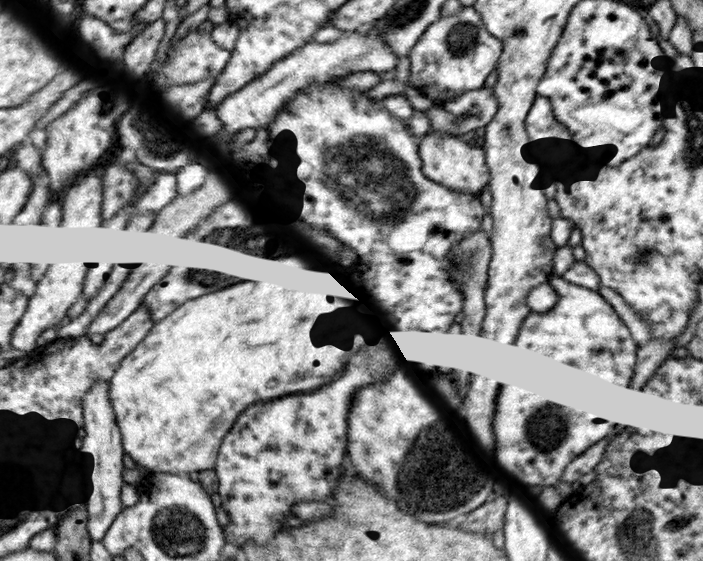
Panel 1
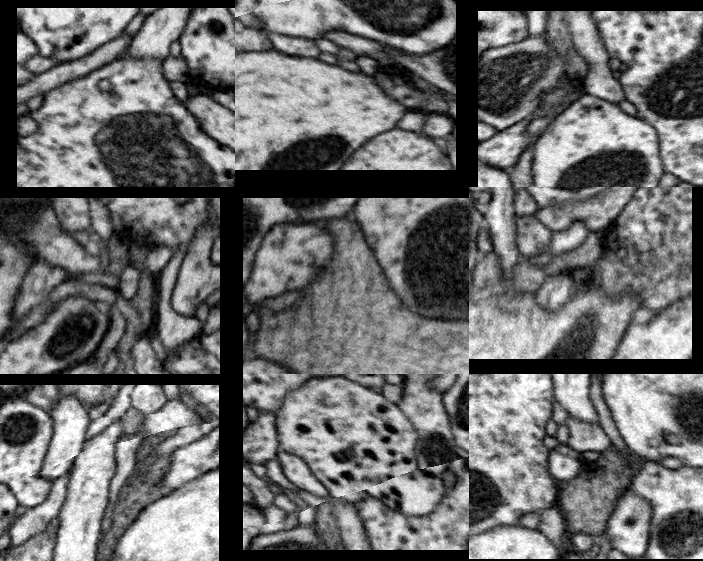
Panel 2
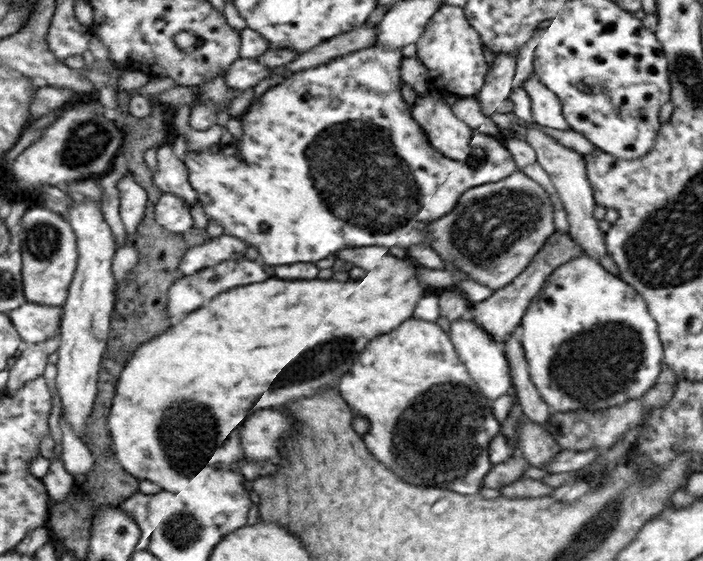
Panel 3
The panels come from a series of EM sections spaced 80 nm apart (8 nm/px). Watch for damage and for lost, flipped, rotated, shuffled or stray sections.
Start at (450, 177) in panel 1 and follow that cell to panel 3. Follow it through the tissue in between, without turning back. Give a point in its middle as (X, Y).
(449, 134)

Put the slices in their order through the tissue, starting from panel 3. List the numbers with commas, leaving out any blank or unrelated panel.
3, 2, 1

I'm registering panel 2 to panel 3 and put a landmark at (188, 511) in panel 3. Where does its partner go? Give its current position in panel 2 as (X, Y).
(687, 515)

